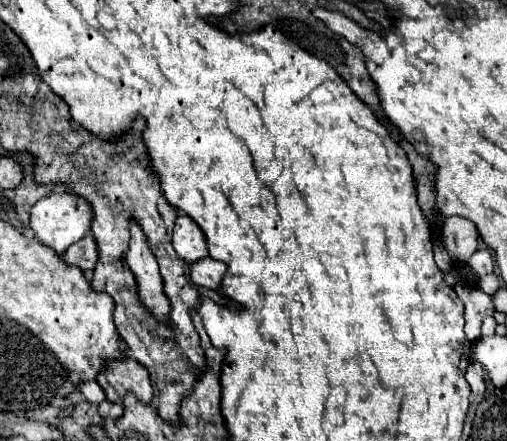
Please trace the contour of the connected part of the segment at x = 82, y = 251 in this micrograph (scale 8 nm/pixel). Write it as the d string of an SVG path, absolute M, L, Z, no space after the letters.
M86 234L80 242L72 244L66 252L64 252L64 262L66 264L74 264L82 270L86 268L94 268L98 262L98 248L96 248L96 240L92 234Z

